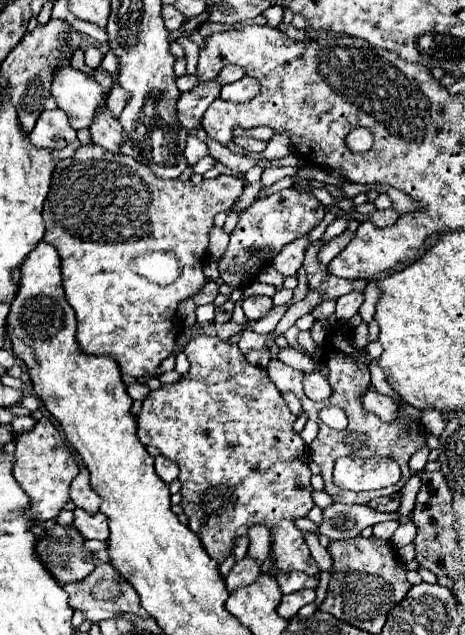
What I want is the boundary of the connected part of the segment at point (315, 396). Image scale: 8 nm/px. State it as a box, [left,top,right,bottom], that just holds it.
[304,370,332,402]

